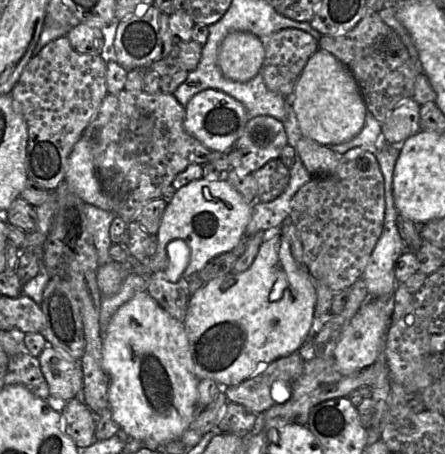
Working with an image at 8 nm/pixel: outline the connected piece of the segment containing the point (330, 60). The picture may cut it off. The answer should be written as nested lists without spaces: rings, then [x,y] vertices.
[[[318,49],[305,65],[291,97],[303,137],[323,146],[349,141],[363,128],[367,108],[349,68],[331,53]]]

